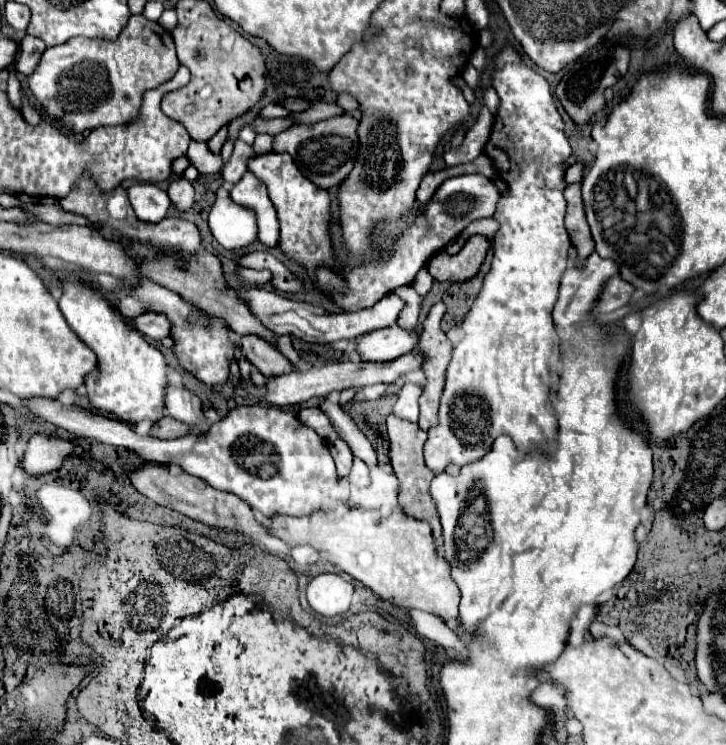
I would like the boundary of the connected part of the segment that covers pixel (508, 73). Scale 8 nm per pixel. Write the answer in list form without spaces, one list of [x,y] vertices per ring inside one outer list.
[[[506,47],[500,57],[496,59],[496,73],[492,75],[494,79],[494,89],[500,97],[500,107],[498,107],[498,115],[496,115],[496,121],[494,121],[494,127],[492,127],[492,135],[486,143],[486,149],[484,153],[488,157],[492,157],[496,169],[500,171],[502,179],[508,183],[510,187],[510,195],[508,197],[502,197],[498,207],[496,207],[496,213],[494,217],[500,221],[500,229],[498,233],[494,235],[494,259],[492,259],[492,267],[490,267],[490,273],[486,275],[484,279],[484,285],[480,289],[480,293],[476,295],[468,315],[464,317],[464,323],[462,323],[462,329],[464,329],[464,337],[462,341],[454,347],[452,351],[452,361],[448,365],[448,373],[446,373],[446,387],[444,387],[444,393],[442,393],[442,399],[440,399],[440,415],[438,415],[438,425],[434,425],[432,429],[428,429],[428,441],[424,445],[424,459],[426,459],[426,465],[432,473],[440,475],[444,473],[444,469],[448,465],[468,465],[472,461],[478,461],[482,459],[490,449],[492,449],[492,443],[498,435],[508,435],[516,449],[520,453],[542,453],[542,455],[550,455],[556,451],[556,437],[558,437],[558,421],[556,421],[556,415],[554,415],[554,405],[552,405],[552,391],[554,387],[558,385],[558,361],[560,361],[560,345],[558,345],[558,333],[556,333],[556,325],[554,325],[554,319],[552,319],[552,309],[558,301],[558,291],[560,291],[560,281],[562,281],[562,275],[568,267],[568,247],[570,247],[570,237],[568,237],[568,231],[564,227],[564,213],[566,213],[566,199],[564,199],[564,189],[566,189],[566,183],[564,183],[564,171],[566,167],[562,165],[568,157],[570,157],[570,143],[568,139],[564,137],[564,121],[556,109],[556,103],[554,103],[554,97],[550,93],[550,85],[544,77],[540,77],[536,71],[532,71],[530,67],[526,67],[518,53],[512,49],[512,47]]]

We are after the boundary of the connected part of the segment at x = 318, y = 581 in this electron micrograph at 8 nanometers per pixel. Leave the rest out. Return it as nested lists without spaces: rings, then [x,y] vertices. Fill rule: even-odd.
[[[324,573],[310,581],[308,589],[310,607],[322,617],[340,617],[350,609],[354,585],[346,581],[342,575]]]

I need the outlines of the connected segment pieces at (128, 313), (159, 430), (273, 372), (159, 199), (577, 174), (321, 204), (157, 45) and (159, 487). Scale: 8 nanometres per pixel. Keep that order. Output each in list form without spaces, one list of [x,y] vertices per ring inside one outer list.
[[[122,297],[122,301],[116,303],[116,309],[118,309],[118,313],[122,313],[124,321],[130,321],[132,317],[144,313],[144,309],[140,309],[140,303],[132,301],[130,297]]]
[[[164,417],[164,419],[156,421],[150,429],[150,435],[158,437],[158,439],[176,439],[186,433],[188,433],[188,429],[184,429],[184,425],[180,425],[180,421],[176,421],[172,417]]]
[[[242,337],[242,349],[246,353],[246,359],[264,375],[264,377],[278,377],[288,371],[292,371],[290,361],[272,345],[264,343],[260,337]]]
[[[134,183],[128,187],[128,199],[132,203],[134,213],[148,223],[162,221],[170,207],[170,199],[166,191],[152,183]]]
[[[574,163],[571,165],[565,174],[565,181],[567,185],[576,183],[576,182],[581,182],[582,180],[582,171],[584,169],[584,166],[581,163]]]
[[[264,153],[264,155],[256,155],[248,161],[248,171],[254,173],[268,189],[268,197],[274,203],[274,209],[278,213],[278,221],[280,221],[280,249],[300,261],[306,269],[308,275],[314,275],[314,269],[318,265],[328,265],[332,267],[332,243],[328,237],[328,219],[330,219],[330,195],[324,189],[316,189],[316,185],[310,185],[310,181],[300,173],[300,169],[296,167],[296,163],[292,161],[292,157],[288,157],[288,153]]]
[[[132,15],[116,41],[76,37],[64,45],[48,47],[40,59],[40,65],[36,67],[36,73],[28,77],[28,87],[52,119],[58,119],[74,133],[82,133],[84,129],[96,129],[102,125],[128,123],[130,117],[140,109],[142,93],[160,85],[162,81],[172,79],[178,67],[180,63],[176,59],[172,35],[160,23],[148,21],[144,15]]]
[[[144,465],[130,475],[130,481],[142,495],[152,499],[154,503],[170,507],[170,509],[174,509],[174,511],[178,511],[178,513],[194,519],[194,521],[206,523],[206,525],[216,527],[216,529],[238,527],[238,529],[258,533],[258,535],[268,533],[264,523],[256,519],[254,511],[248,505],[244,505],[244,501],[240,501],[236,495],[218,491],[218,489],[210,487],[206,481],[196,479],[184,471],[180,471],[180,473],[174,473],[174,471],[178,471],[178,469],[172,469],[166,465]]]

